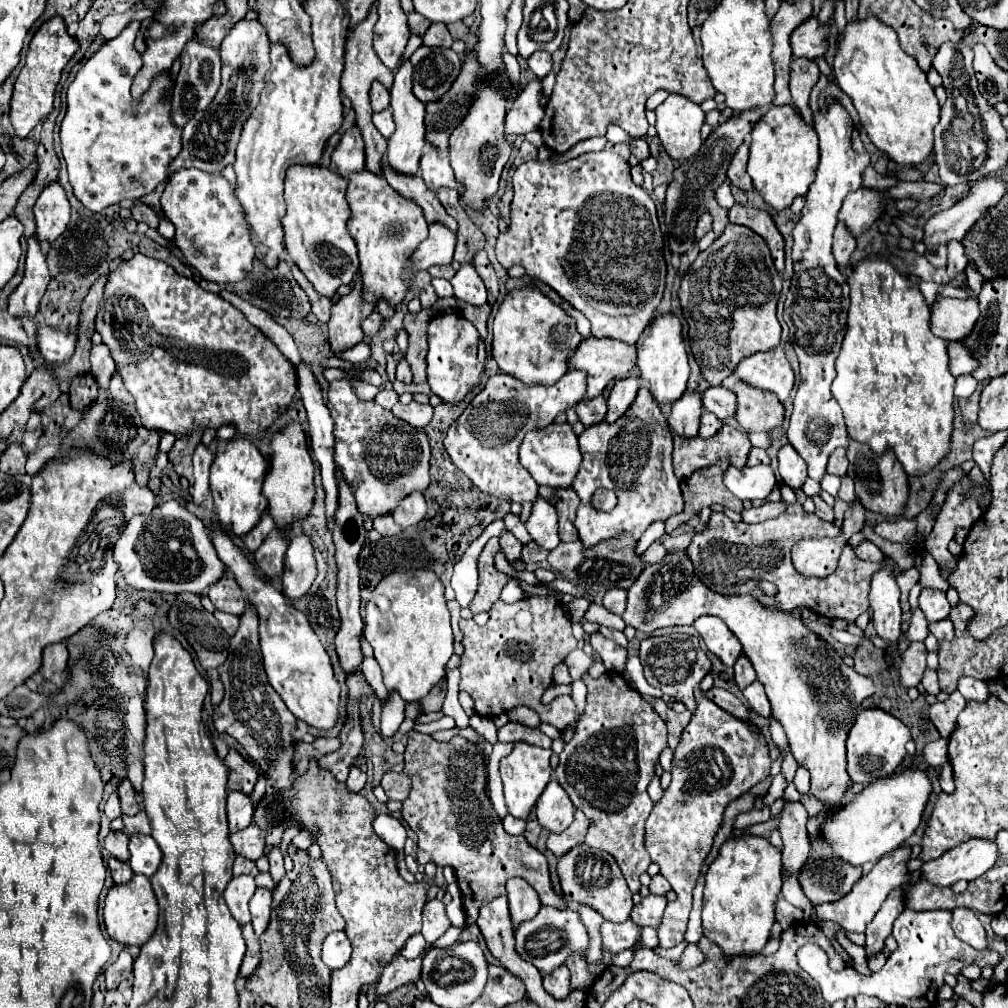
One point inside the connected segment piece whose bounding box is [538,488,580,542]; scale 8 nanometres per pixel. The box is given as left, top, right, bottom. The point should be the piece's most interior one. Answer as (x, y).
(565, 501)

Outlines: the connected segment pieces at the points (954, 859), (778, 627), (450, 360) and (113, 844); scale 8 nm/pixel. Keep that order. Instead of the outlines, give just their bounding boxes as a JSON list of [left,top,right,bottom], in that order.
[[922,838,998,886],[622,550,874,810],[428,312,484,404],[104,830,130,860]]

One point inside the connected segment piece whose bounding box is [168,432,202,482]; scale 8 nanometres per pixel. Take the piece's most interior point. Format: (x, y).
(181, 455)

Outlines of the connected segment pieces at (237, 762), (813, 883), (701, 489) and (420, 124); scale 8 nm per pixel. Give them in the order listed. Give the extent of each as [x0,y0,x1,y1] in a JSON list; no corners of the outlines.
[[224,750,258,796],[800,818,862,906],[666,458,742,532],[386,60,426,176]]

